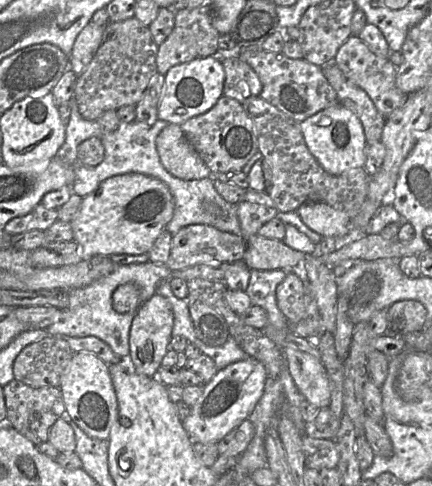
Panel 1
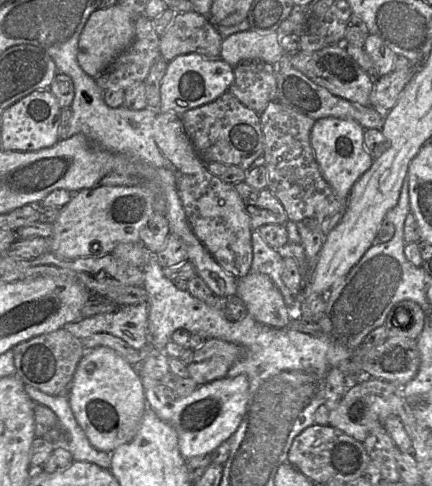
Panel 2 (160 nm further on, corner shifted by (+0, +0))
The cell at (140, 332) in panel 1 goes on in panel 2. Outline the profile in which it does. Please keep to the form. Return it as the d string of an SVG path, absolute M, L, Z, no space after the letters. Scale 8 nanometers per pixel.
M150 343L147 346L149 355L132 366L142 380L148 408L176 430L179 450L185 459L210 454L234 434L245 415L249 395L248 377L241 374L233 378L218 379L198 386L191 395L185 398L171 400L159 389L160 382L149 376L155 365L155 349Z

